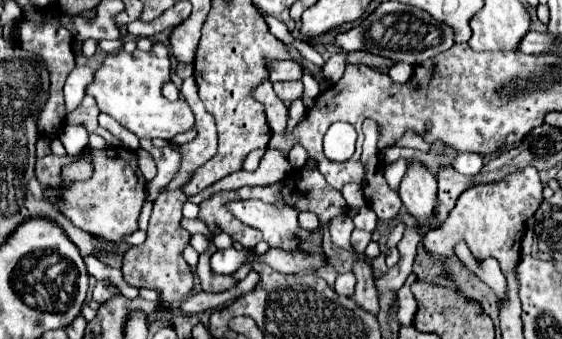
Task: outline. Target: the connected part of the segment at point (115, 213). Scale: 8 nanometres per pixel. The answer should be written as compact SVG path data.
M125 147L89 149L89 159L93 163L93 175L87 181L67 183L63 199L59 201L59 211L79 229L119 243L125 235L137 231L139 211L145 201L145 177L137 165L137 153Z

